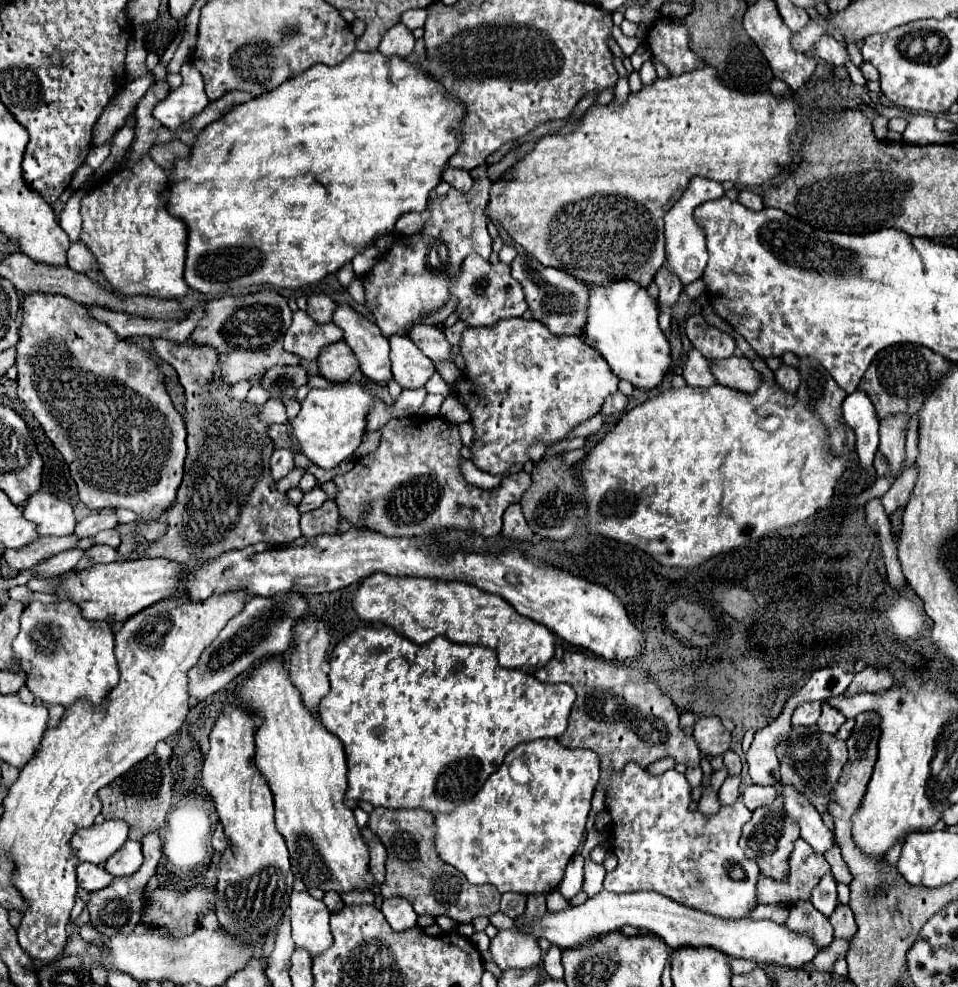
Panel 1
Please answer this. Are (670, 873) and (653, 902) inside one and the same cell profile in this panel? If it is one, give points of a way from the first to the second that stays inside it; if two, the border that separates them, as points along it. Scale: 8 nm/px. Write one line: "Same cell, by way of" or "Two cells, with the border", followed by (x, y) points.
Two cells, with the border (615, 893), (626, 894), (653, 891), (664, 895), (664, 897), (669, 897), (672, 901), (678, 901), (682, 905), (696, 909)

